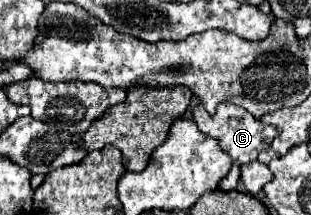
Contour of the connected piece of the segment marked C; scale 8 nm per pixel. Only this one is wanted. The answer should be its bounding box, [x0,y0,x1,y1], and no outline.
[194,102,277,166]

